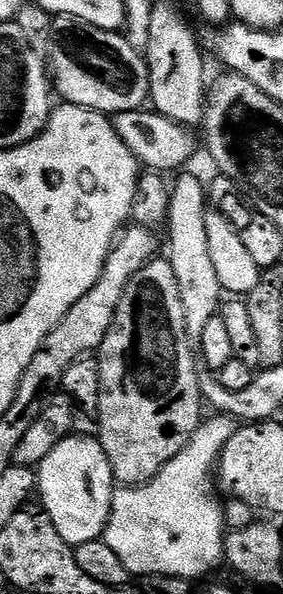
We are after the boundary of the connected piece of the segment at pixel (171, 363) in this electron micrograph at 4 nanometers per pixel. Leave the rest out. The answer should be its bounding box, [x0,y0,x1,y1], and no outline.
[97,257,205,486]

